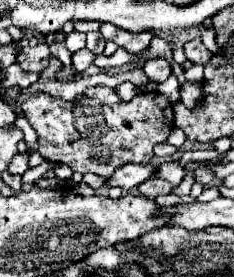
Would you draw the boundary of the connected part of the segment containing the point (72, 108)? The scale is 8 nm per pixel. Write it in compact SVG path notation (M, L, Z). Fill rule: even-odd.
M102 85L84 89L84 93L78 95L74 101L64 101L60 97L50 97L48 93L32 95L22 103L22 113L28 119L28 123L34 127L34 131L38 133L38 145L40 145L38 153L46 161L66 163L82 175L94 173L94 175L100 175L100 177L112 177L118 167L128 165L128 163L150 163L152 157L154 157L152 147L158 145L158 143L164 143L166 137L170 135L170 131L174 129L174 111L172 111L170 101L162 93L156 93L156 91L138 93L130 103L122 103L114 89L102 87ZM96 145L98 147L108 145L112 149L110 163L102 165L102 163L96 163L96 161L90 159L90 151Z

